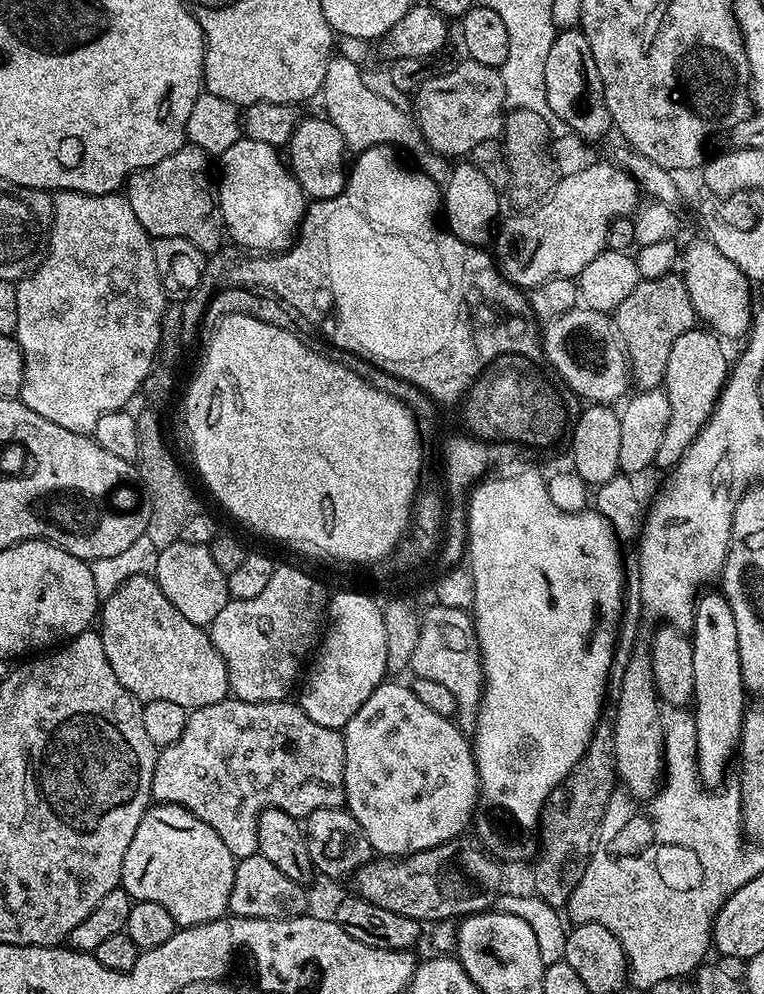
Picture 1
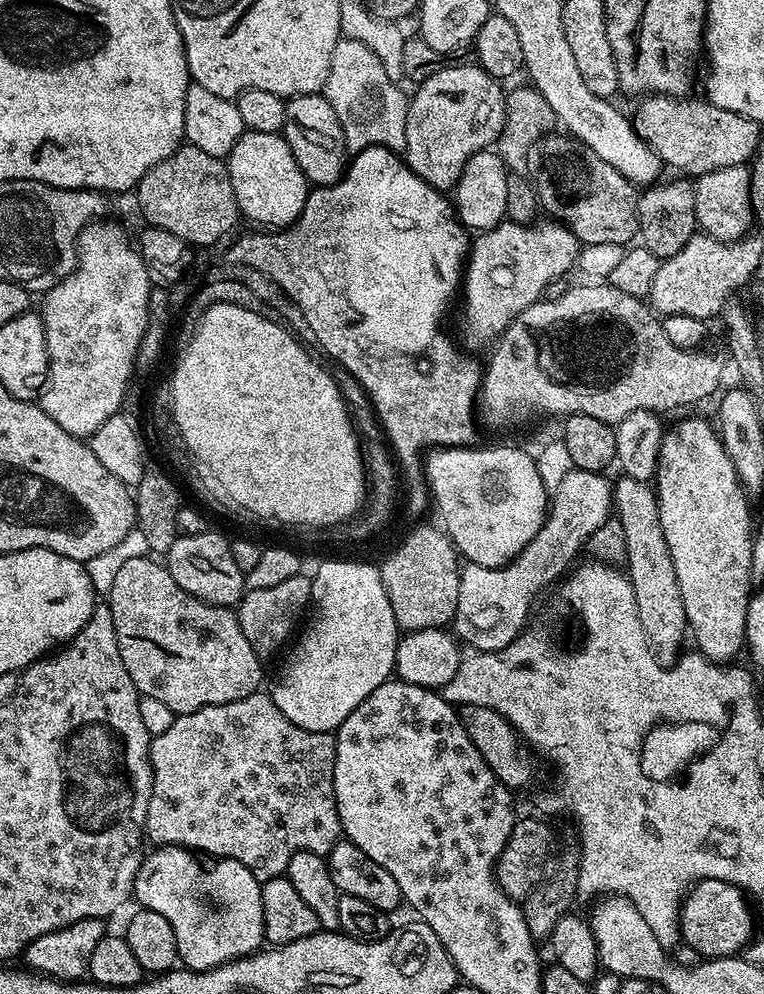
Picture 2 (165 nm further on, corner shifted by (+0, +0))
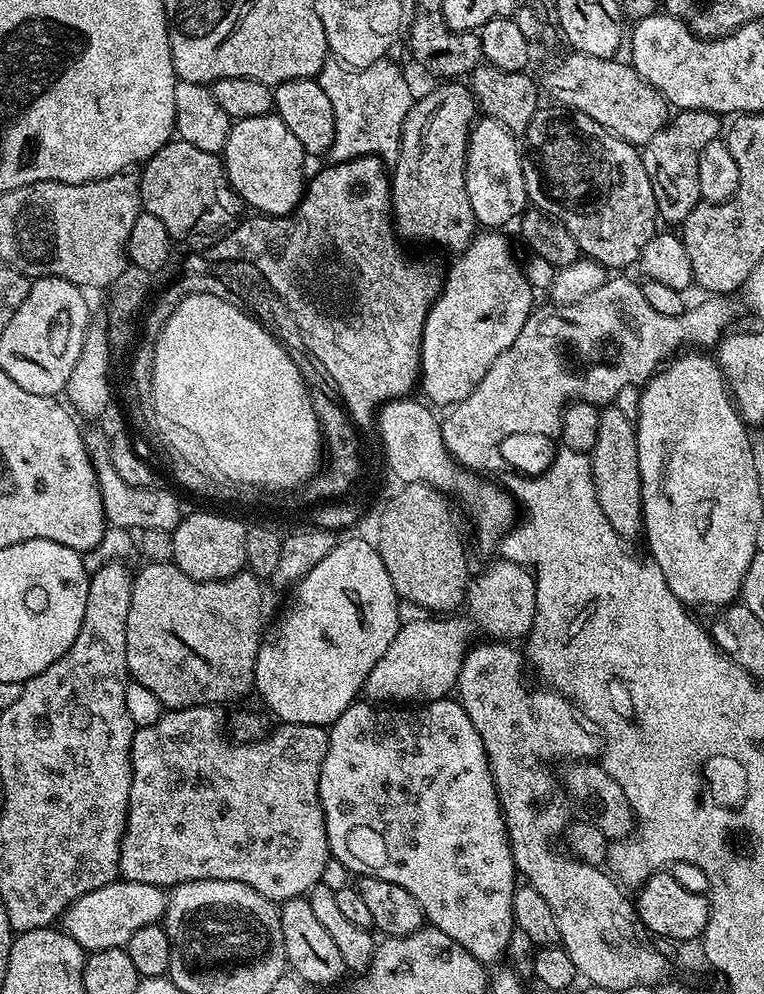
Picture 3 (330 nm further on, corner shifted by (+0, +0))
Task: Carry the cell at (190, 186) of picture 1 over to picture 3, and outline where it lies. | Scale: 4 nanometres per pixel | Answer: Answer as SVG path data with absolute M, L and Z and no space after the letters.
M173 138L164 144L143 165L139 177L143 211L154 214L173 241L188 240L191 236L215 237L235 225L241 215L242 201L232 189L223 159L217 153L198 150L198 146L190 146L185 140Z

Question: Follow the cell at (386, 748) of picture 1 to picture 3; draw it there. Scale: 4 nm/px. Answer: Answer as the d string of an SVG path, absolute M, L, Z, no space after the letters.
M459 699L430 700L419 706L388 707L377 706L372 702L357 702L349 706L330 726L328 749L320 775L320 801L326 822L328 850L335 863L337 860L342 867L349 868L360 876L386 878L386 882L394 882L394 886L410 890L410 894L414 894L414 898L423 908L431 927L442 930L442 934L450 934L450 938L454 938L458 946L466 946L466 950L470 950L470 954L474 954L474 958L478 958L478 962L485 966L495 965L499 961L496 959L507 950L512 932L514 936L512 899L518 887L518 873L510 850L504 815L500 809L500 799L496 793L496 783L492 777L492 766L488 762L482 738L478 730L474 730L474 722L470 722L470 714L466 714Z

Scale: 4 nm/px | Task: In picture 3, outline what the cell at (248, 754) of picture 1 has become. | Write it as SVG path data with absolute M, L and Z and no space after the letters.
M216 706L198 708L178 708L165 711L155 726L136 728L132 734L132 781L130 782L130 798L128 799L128 817L124 826L124 837L120 843L119 875L130 882L153 884L168 890L177 884L185 884L191 880L229 880L242 882L267 900L283 902L293 900L311 892L313 886L325 879L324 871L330 865L328 839L326 838L326 822L320 801L320 775L322 762L328 749L327 727L319 724L285 724L281 723L267 733L263 739L237 742L223 736L224 720L220 717L221 709Z

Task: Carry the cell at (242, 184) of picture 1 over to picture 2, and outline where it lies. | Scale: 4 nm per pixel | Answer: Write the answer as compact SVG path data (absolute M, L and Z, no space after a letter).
M245 130L238 138L234 150L230 150L226 163L230 174L230 186L234 186L234 198L240 208L240 215L245 221L253 220L256 226L267 226L272 230L283 230L296 223L296 219L306 206L310 185L281 133L262 134Z

